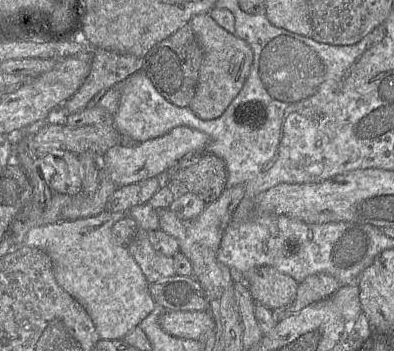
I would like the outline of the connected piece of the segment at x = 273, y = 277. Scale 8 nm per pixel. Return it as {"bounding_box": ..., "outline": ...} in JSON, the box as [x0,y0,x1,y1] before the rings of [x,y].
{"bounding_box":[243,266,299,310],"outline":[[[261,266],[243,279],[256,303],[276,310],[288,307],[295,299],[299,283],[274,267]]]}

